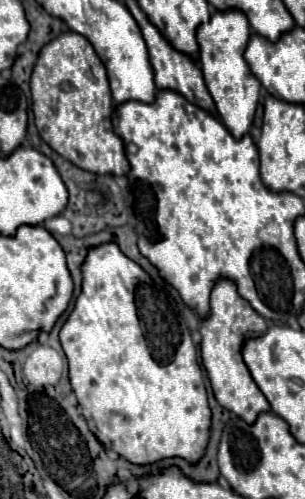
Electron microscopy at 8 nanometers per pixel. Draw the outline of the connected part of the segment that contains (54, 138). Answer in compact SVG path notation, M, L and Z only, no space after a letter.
M62 33L42 47L32 81L32 111L40 137L64 159L96 175L128 175L124 143L110 123L112 95L106 69L90 41L78 33Z

